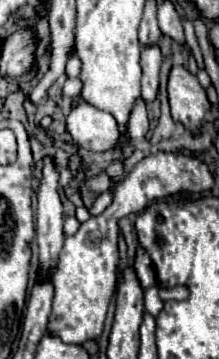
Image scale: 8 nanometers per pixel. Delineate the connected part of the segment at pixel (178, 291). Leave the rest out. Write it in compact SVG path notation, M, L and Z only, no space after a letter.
M178 285L172 289L159 289L159 296L163 300L163 302L169 300L184 300L187 299L189 296L188 289L183 285Z

